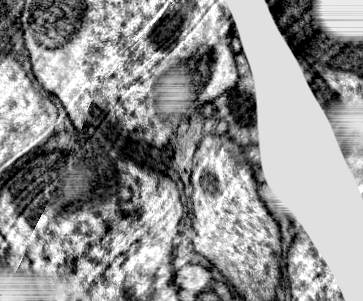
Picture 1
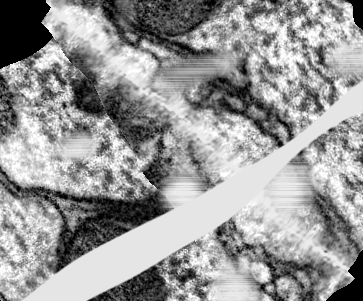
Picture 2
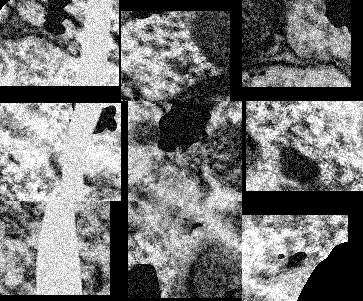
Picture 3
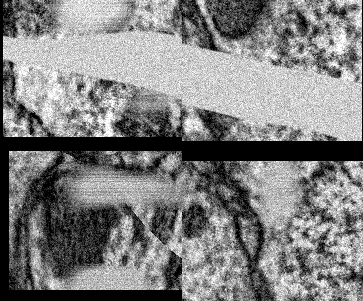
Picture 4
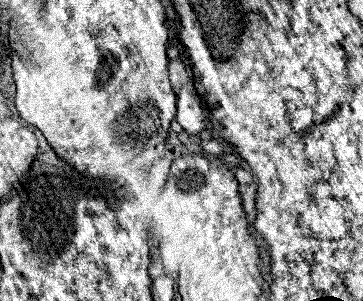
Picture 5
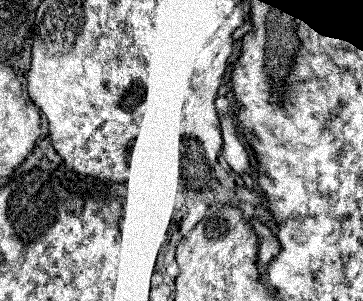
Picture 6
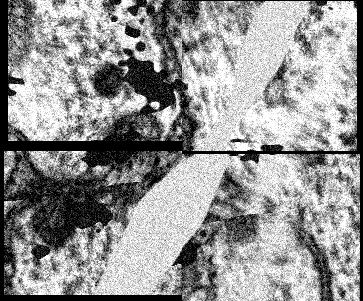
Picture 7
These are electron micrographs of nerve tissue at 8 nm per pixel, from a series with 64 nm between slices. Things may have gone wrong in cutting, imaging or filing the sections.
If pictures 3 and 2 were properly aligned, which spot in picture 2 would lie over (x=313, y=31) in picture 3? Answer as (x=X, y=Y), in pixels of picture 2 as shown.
(x=38, y=232)

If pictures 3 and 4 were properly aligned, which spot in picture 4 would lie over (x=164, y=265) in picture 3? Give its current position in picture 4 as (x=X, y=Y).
(x=275, y=57)

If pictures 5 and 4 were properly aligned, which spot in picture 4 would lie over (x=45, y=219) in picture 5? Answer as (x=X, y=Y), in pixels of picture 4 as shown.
(x=74, y=249)

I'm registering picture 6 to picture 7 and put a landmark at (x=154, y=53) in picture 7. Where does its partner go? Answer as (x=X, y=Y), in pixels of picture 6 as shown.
(x=211, y=77)

